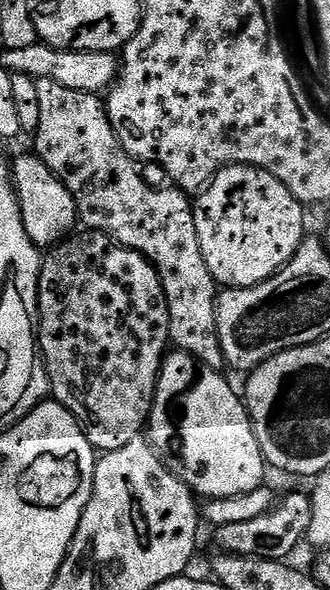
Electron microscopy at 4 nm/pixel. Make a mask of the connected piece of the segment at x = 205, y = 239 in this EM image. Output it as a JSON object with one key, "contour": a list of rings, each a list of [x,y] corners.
{"contour":[[[246,165],[224,167],[212,178],[212,182],[203,191],[199,192],[194,203],[194,225],[198,229],[198,245],[202,245],[202,257],[206,261],[206,269],[210,269],[210,273],[216,278],[217,284],[224,289],[253,287],[262,281],[266,281],[271,275],[278,274],[292,260],[294,253],[298,253],[302,241],[306,238],[304,211],[306,211],[305,204],[300,203],[294,197],[294,193],[290,193],[290,189],[286,189],[286,185],[282,185],[282,181],[278,181],[278,177],[274,177],[269,171],[263,171],[257,167],[247,167]]]}

